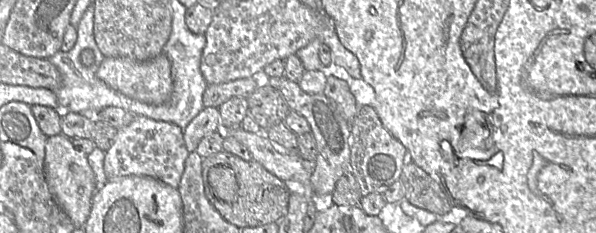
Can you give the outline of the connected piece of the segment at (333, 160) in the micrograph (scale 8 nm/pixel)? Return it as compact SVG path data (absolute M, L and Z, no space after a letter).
M265 77L265 80L278 89L292 111L302 115L311 127L317 143L315 167L310 177L313 194L332 194L339 178L350 170L350 126L349 122L339 112L335 102L322 94L309 94L303 91L298 82L286 77Z

